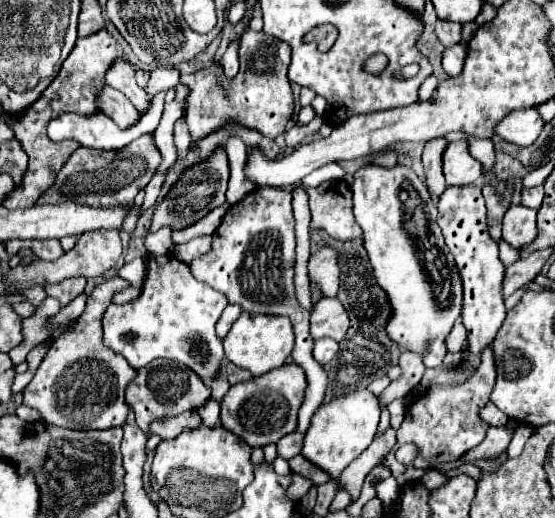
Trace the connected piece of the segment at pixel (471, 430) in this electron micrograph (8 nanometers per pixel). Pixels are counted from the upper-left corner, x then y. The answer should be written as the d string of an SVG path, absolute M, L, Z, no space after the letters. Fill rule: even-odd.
M486 347L482 351L480 365L474 369L472 379L466 379L466 383L460 383L458 387L428 387L414 403L410 403L404 423L398 429L398 441L386 455L386 465L390 467L392 475L398 477L406 471L406 467L398 463L394 457L396 449L404 443L416 443L420 449L418 459L412 463L416 469L434 469L440 463L458 461L466 451L480 445L488 431L488 423L480 419L480 409L488 403L490 393L494 389L494 381L496 381L494 355L490 347Z

